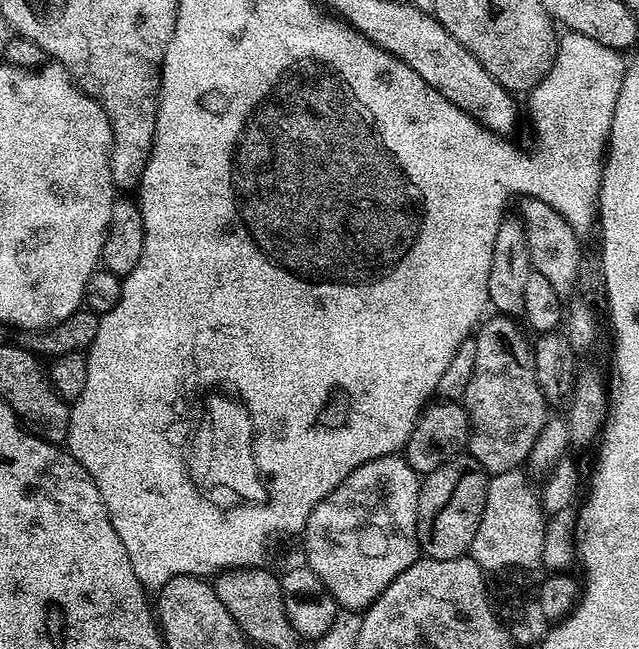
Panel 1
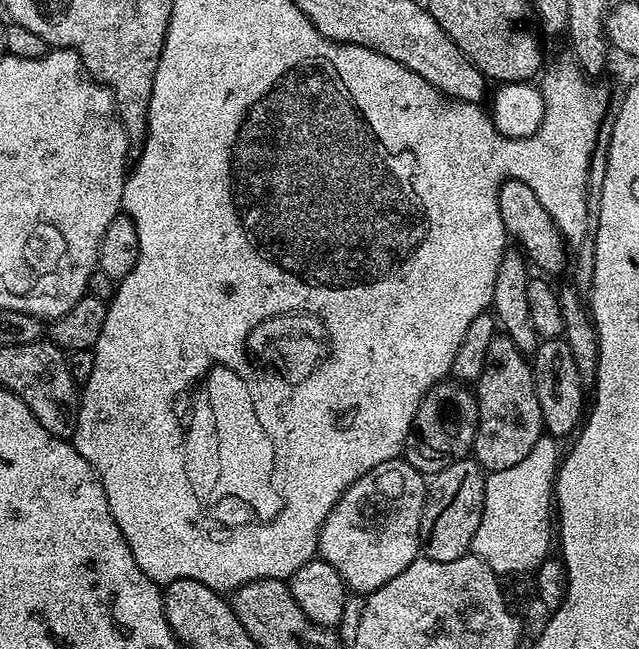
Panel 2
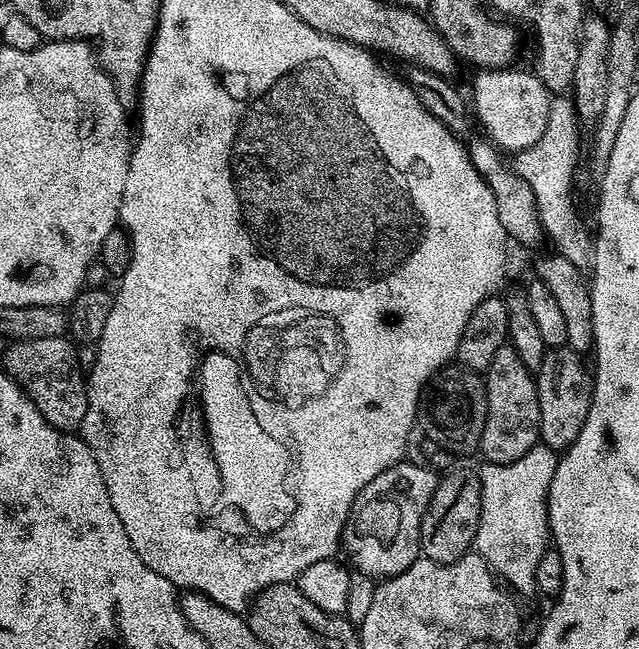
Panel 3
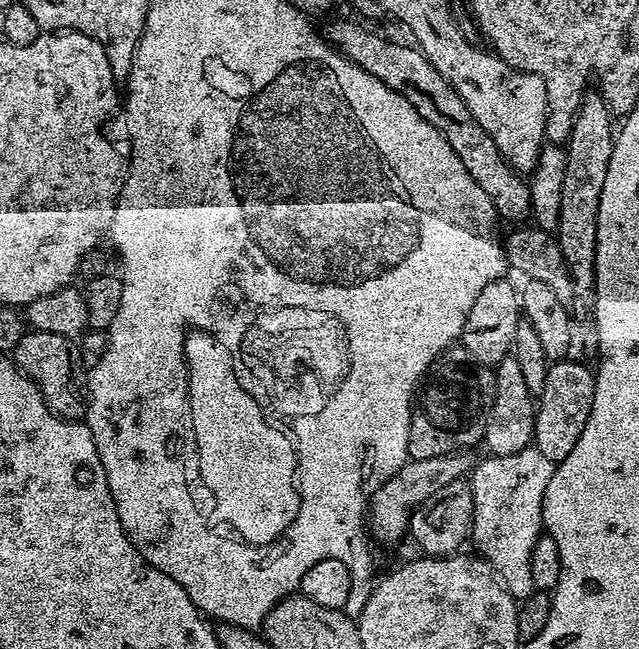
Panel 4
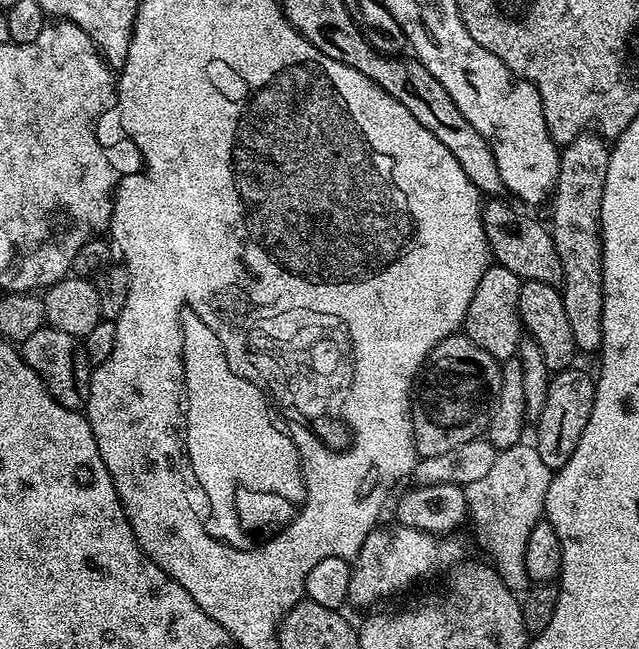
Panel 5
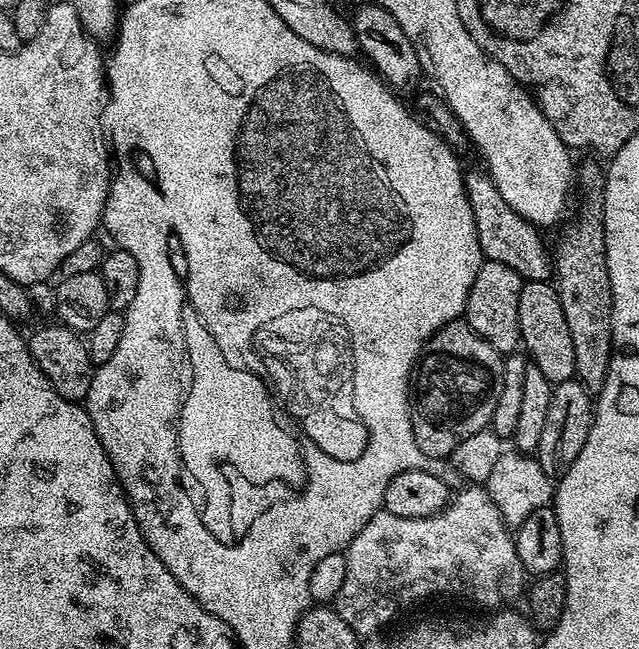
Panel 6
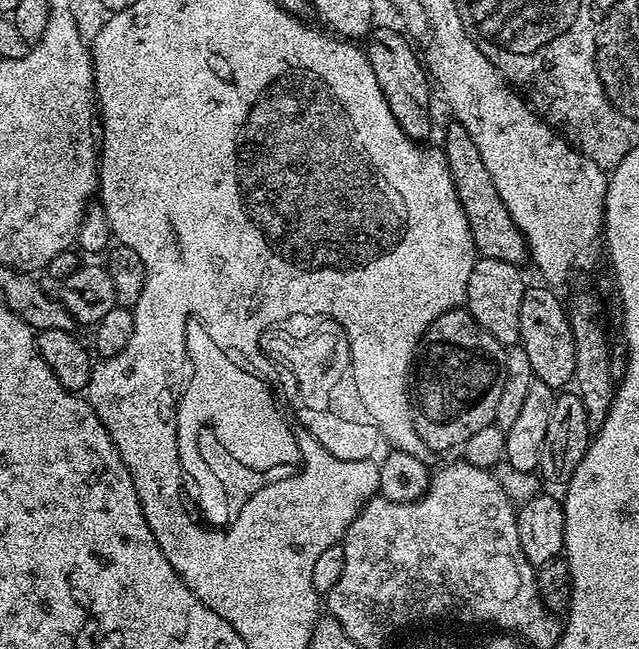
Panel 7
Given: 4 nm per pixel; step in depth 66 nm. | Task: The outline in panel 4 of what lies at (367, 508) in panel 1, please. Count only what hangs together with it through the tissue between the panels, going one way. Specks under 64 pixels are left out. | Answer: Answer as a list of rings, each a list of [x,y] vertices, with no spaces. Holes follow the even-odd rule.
[[[465,450],[438,458],[409,459],[407,464],[403,464],[398,474],[391,476],[368,502],[366,516],[370,521],[371,539],[373,536],[380,544],[396,544],[403,536],[407,537],[410,532],[412,513],[438,490],[442,490],[457,478],[467,477],[472,472],[474,467],[472,454],[471,451]]]

